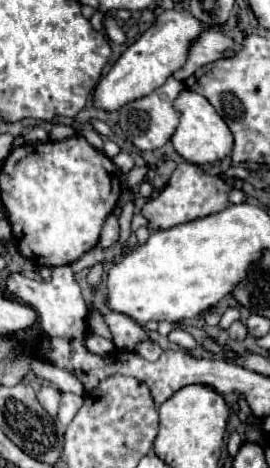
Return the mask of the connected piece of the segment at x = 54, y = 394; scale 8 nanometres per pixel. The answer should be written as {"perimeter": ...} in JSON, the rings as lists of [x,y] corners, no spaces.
{"perimeter":[[[53,385],[41,387],[39,393],[37,393],[37,401],[43,405],[43,409],[51,417],[57,417],[57,409],[59,409],[59,401],[61,401],[61,393],[59,393],[57,387],[53,387]]]}

